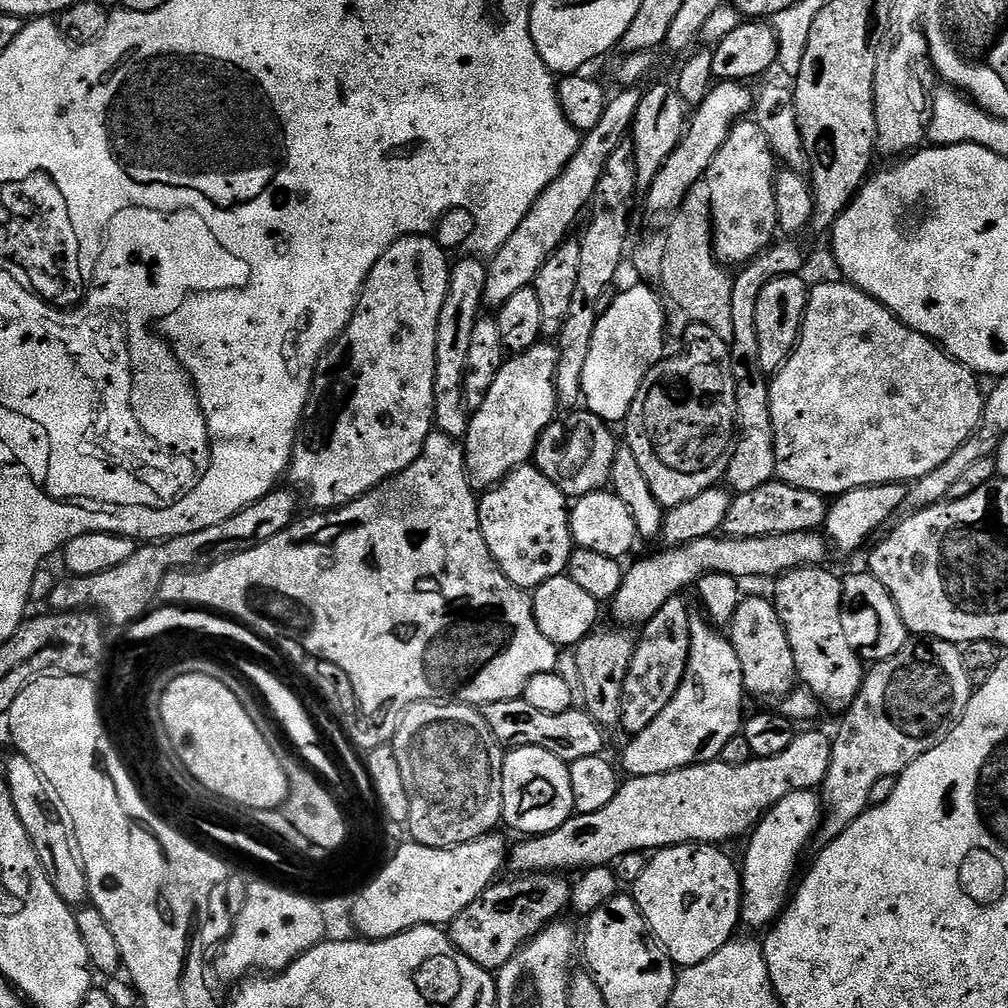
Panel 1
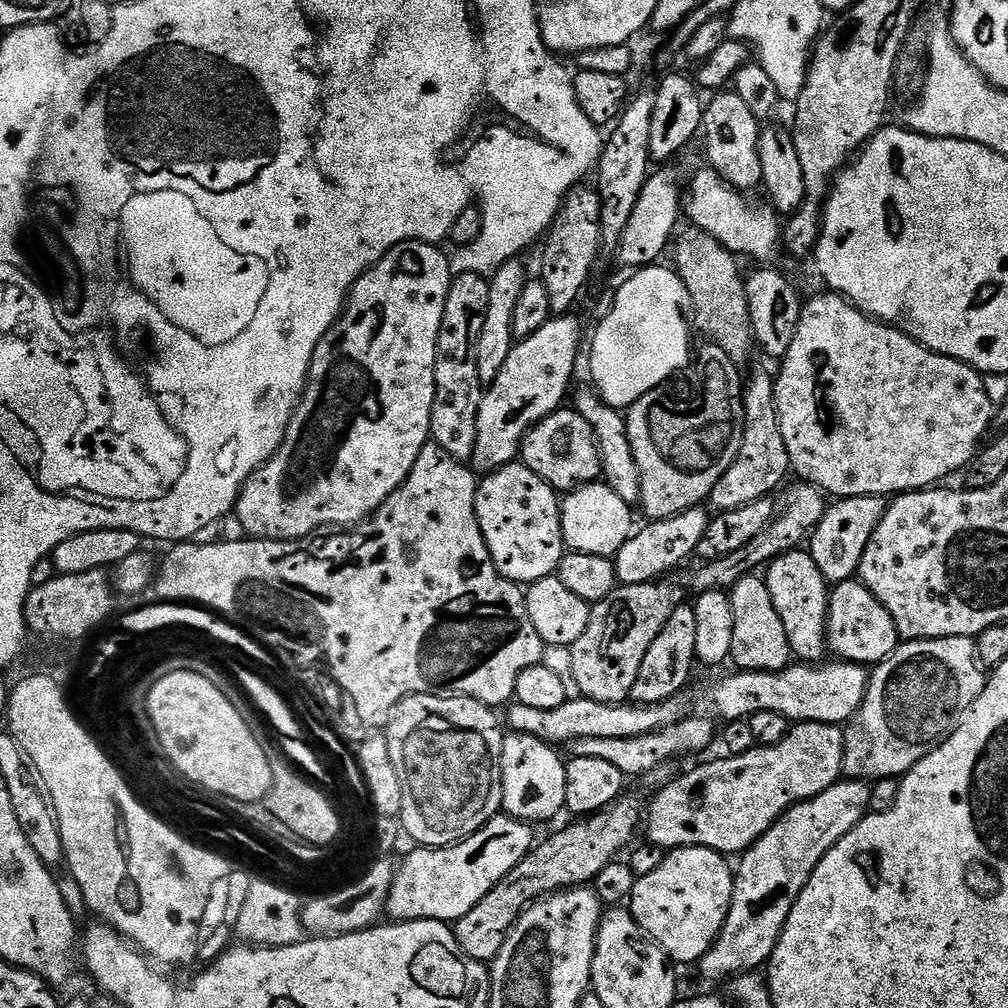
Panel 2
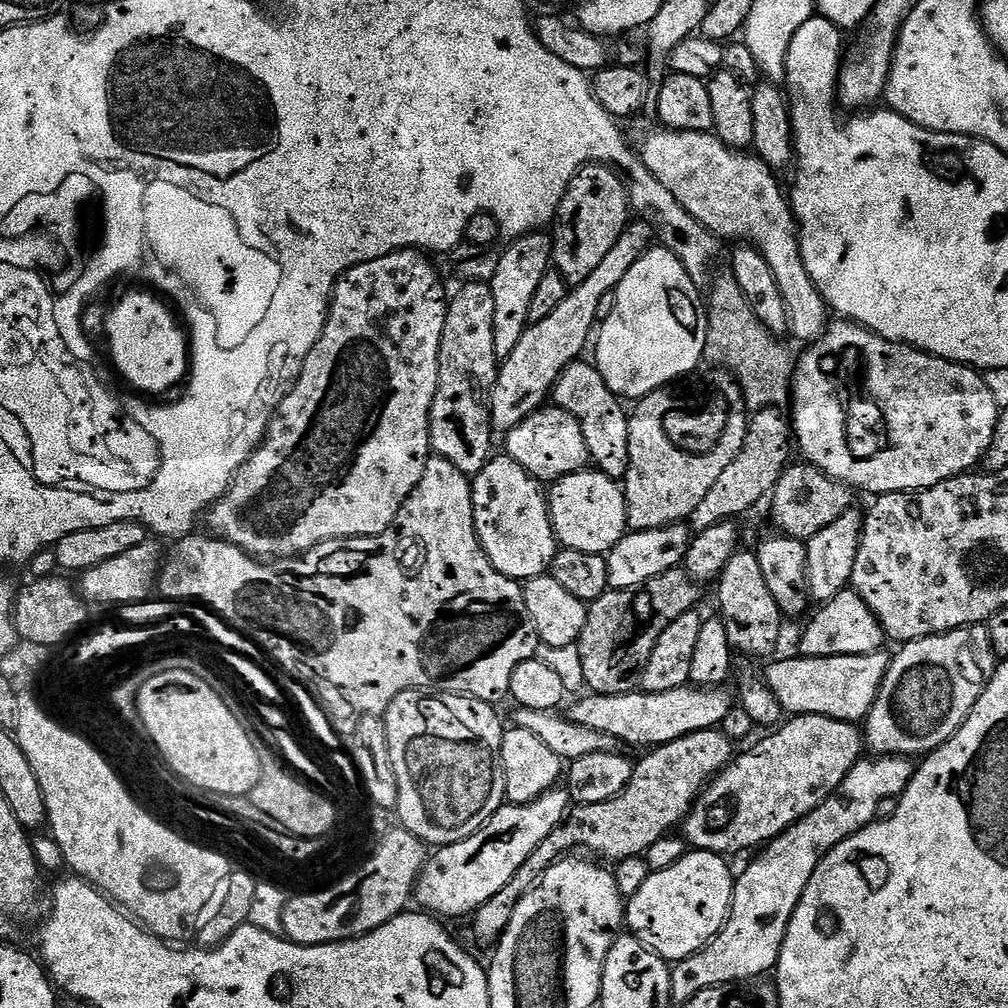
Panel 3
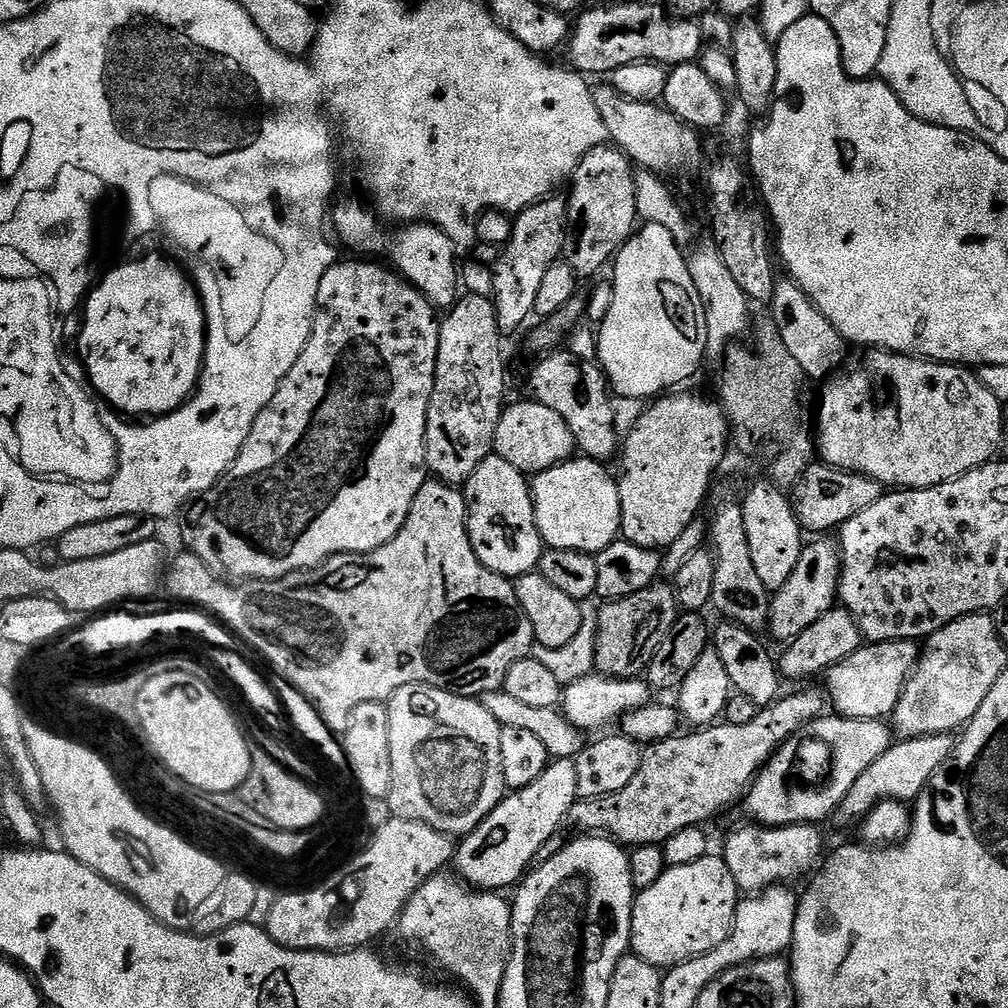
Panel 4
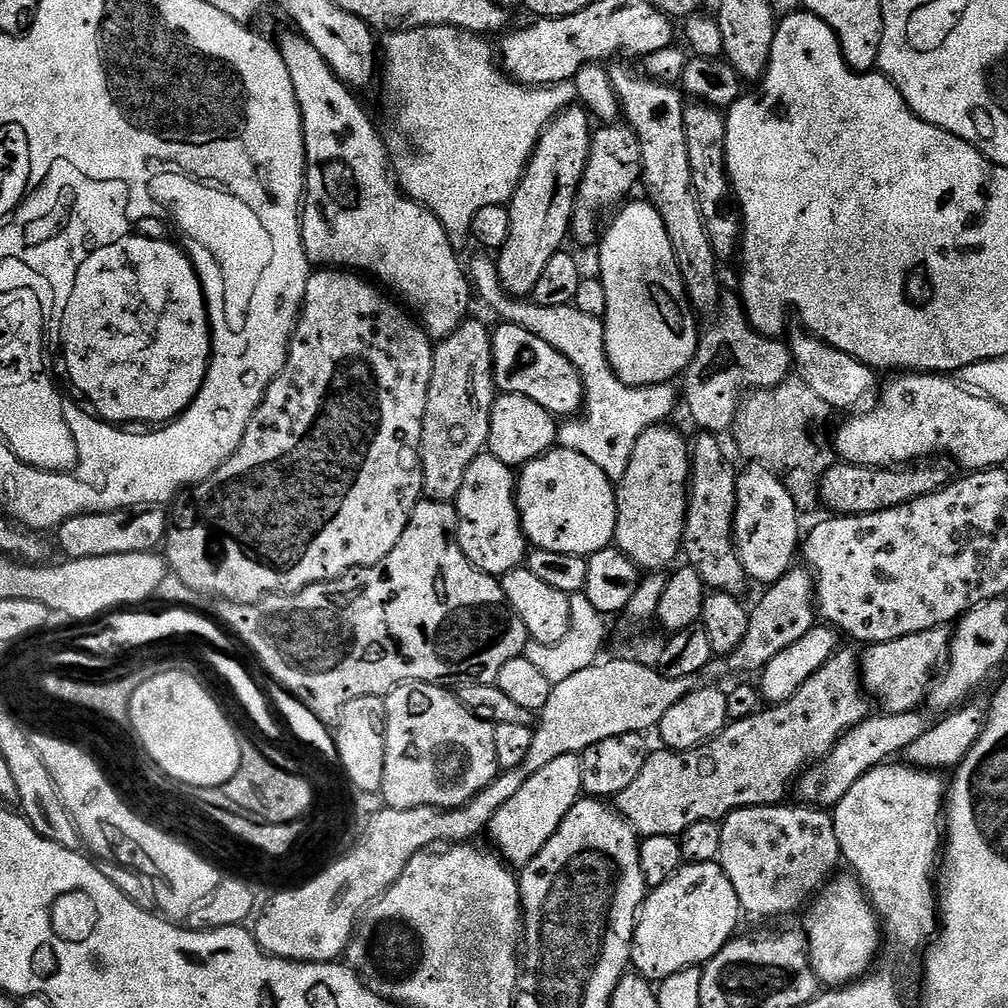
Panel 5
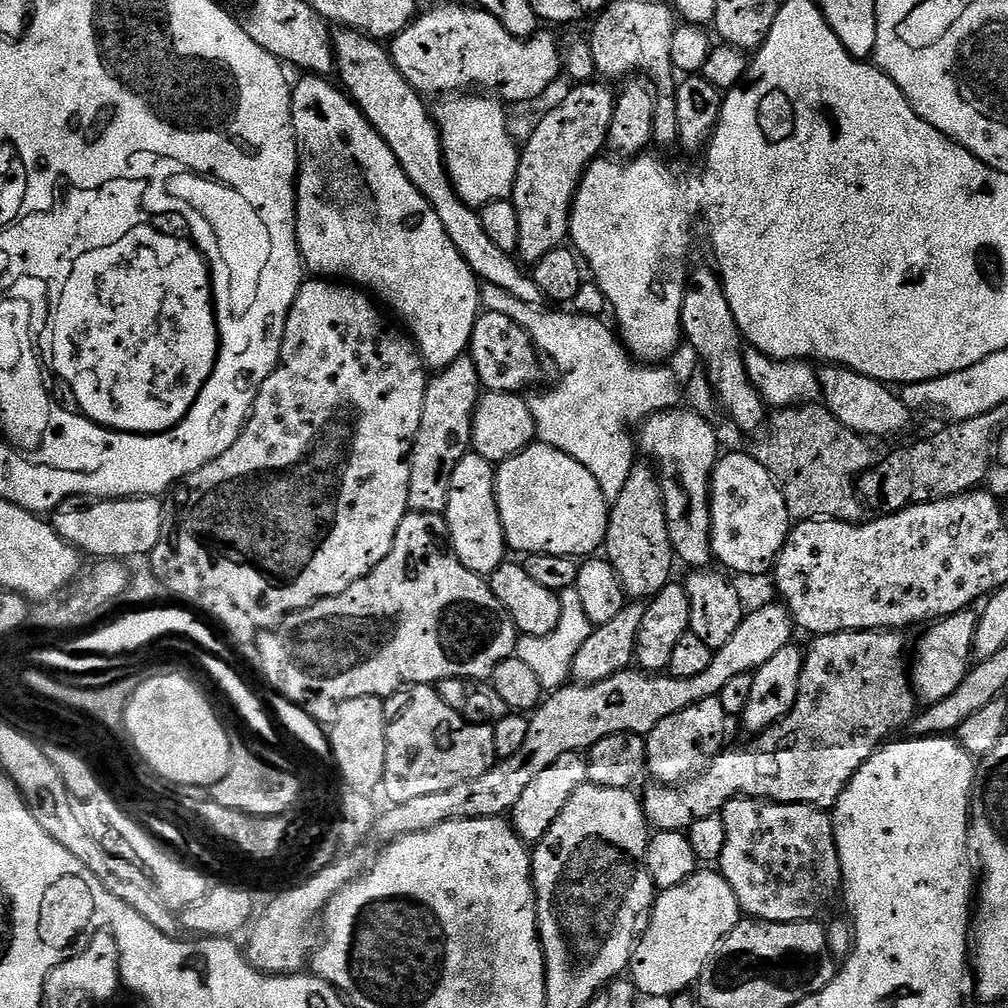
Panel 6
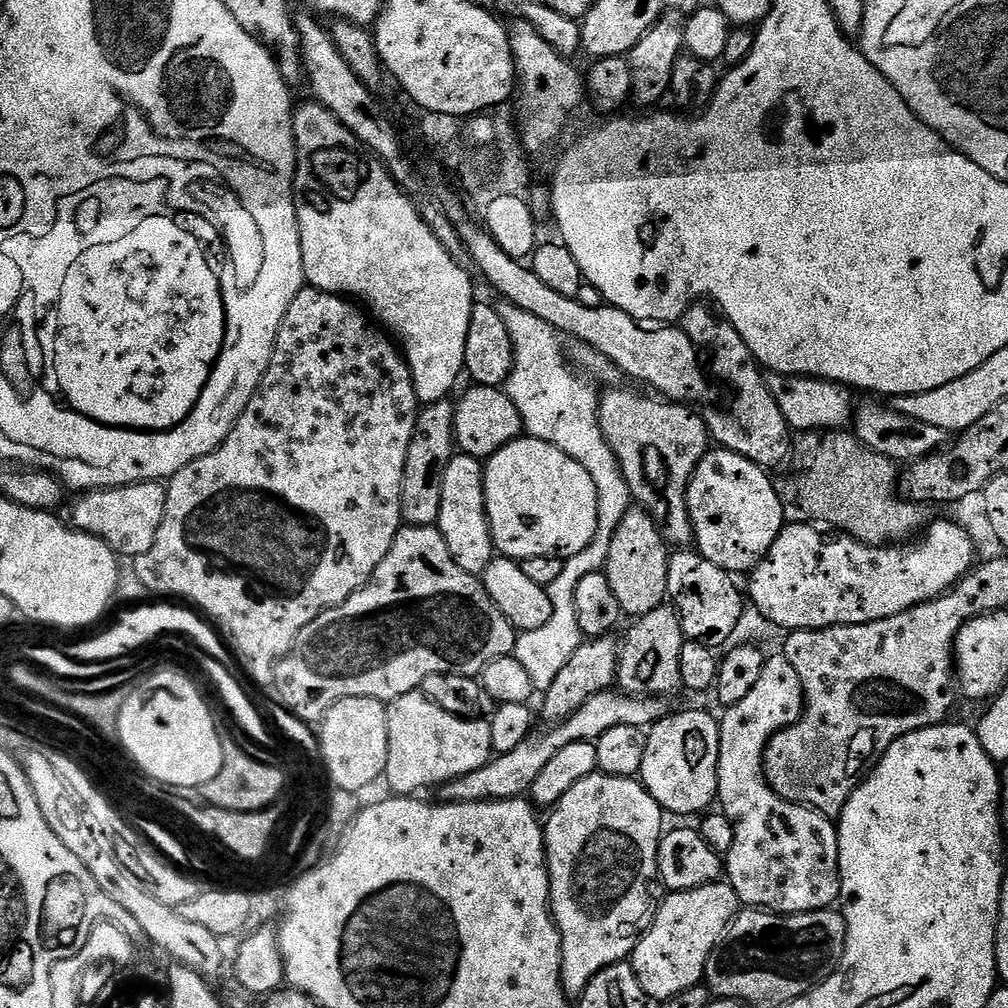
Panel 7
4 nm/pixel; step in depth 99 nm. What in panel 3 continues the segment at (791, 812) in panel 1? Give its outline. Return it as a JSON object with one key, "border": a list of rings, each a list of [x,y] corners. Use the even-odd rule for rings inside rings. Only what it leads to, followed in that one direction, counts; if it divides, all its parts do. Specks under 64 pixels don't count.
{"border":[[[881,756],[879,758],[861,758],[853,766],[849,773],[843,778],[840,785],[826,798],[821,805],[806,818],[794,822],[782,835],[775,836],[768,841],[766,847],[759,853],[760,857],[745,870],[744,873],[735,877],[732,886],[732,908],[728,911],[728,920],[724,924],[724,929],[715,936],[711,942],[698,954],[690,954],[690,958],[677,960],[671,965],[673,1005],[682,1006],[690,1002],[702,990],[717,988],[723,984],[739,984],[751,981],[753,978],[764,978],[764,976],[775,969],[782,942],[786,938],[786,930],[790,926],[790,918],[810,882],[810,874],[818,866],[820,858],[834,846],[841,844],[846,838],[858,834],[866,825],[873,823],[881,815],[880,807],[889,800],[895,801],[910,786],[912,775],[916,773],[917,765],[906,756]]]}

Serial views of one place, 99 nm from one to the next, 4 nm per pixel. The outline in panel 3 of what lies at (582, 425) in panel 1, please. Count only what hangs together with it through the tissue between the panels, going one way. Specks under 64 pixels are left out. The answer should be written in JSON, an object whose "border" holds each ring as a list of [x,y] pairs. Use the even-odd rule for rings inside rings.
{"border":[[[545,406],[518,422],[514,430],[506,433],[506,440],[506,454],[541,482],[555,482],[563,476],[583,472],[590,464],[586,437],[582,434],[582,426],[578,426],[578,418],[555,406]]]}

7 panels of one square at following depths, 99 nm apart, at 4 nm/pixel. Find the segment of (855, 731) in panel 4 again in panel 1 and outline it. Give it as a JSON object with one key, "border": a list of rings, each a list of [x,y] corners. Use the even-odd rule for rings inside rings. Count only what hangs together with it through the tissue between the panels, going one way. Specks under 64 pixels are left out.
{"border":[[[812,730],[801,731],[794,742],[790,742],[790,746],[782,750],[782,754],[774,754],[770,758],[754,758],[742,766],[730,766],[723,764],[721,760],[713,760],[711,764],[692,764],[673,772],[633,776],[621,783],[610,806],[602,806],[602,810],[594,810],[594,814],[574,814],[565,824],[558,826],[558,830],[545,836],[517,839],[517,844],[515,841],[511,845],[506,864],[516,874],[568,874],[571,873],[571,868],[583,870],[615,865],[617,860],[631,852],[648,854],[661,848],[673,848],[675,844],[720,846],[723,845],[723,840],[732,840],[735,836],[747,837],[760,823],[760,817],[782,798],[786,798],[786,794],[794,794],[803,788],[812,790],[819,787],[828,773],[830,761],[832,743],[829,735],[827,737],[822,732]]]}

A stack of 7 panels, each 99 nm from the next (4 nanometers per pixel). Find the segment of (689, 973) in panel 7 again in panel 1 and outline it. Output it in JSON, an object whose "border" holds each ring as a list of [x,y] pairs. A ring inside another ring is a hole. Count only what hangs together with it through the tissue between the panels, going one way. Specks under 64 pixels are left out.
{"border":[[[675,844],[673,848],[661,848],[648,860],[638,882],[630,886],[630,895],[648,923],[649,933],[677,969],[683,970],[698,966],[698,962],[706,962],[710,954],[722,950],[722,946],[726,946],[737,935],[736,927],[741,927],[742,872],[737,861],[735,864],[726,853],[720,851],[724,850],[710,844]]]}

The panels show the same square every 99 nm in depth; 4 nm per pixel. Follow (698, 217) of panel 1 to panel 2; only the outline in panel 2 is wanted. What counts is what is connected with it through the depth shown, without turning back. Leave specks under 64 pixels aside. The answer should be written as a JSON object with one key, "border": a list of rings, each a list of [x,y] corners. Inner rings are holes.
{"border":[[[699,230],[691,231],[681,231],[675,241],[674,270],[682,278],[692,299],[691,315],[694,317],[695,327],[697,324],[708,335],[707,339],[711,343],[726,350],[726,354],[736,365],[747,365],[754,356],[754,337],[748,309],[748,289],[745,277],[740,277],[740,268],[736,265],[737,257],[723,248],[710,234]]]}

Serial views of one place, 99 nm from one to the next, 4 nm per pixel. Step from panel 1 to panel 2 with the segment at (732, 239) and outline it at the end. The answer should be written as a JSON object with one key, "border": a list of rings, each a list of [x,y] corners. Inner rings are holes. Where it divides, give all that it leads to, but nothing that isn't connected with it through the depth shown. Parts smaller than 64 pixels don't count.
{"border":[[[720,90],[711,101],[707,101],[704,110],[702,140],[708,143],[707,163],[715,172],[737,190],[759,189],[762,184],[762,162],[758,158],[758,142],[762,131],[761,121],[742,102],[734,90]]]}

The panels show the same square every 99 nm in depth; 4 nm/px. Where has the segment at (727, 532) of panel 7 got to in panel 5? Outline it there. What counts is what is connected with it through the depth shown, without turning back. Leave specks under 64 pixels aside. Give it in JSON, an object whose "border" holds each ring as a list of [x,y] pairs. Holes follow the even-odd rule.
{"border":[[[749,463],[747,467],[748,469],[741,471],[736,478],[736,513],[732,515],[732,535],[736,541],[736,553],[749,581],[757,580],[761,586],[767,586],[778,583],[797,563],[798,549],[802,544],[802,516],[794,506],[794,498],[790,498],[790,490],[782,486],[782,482],[774,473],[760,464]]]}

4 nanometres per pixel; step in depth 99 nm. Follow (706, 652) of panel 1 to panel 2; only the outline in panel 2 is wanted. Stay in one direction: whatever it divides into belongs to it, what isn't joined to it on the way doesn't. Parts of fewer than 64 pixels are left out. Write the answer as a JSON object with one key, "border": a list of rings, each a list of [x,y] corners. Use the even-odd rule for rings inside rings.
{"border":[[[693,714],[686,720],[679,720],[676,724],[634,738],[578,738],[567,745],[566,752],[569,757],[603,758],[613,766],[618,766],[626,778],[647,777],[656,768],[663,768],[672,762],[668,760],[688,756],[691,752],[706,751],[712,744],[712,724],[711,719]]]}

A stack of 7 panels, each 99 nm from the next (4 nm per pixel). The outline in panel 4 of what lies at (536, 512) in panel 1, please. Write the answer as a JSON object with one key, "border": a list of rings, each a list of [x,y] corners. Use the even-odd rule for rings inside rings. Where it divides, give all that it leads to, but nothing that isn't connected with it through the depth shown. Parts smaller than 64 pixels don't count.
{"border":[[[493,454],[469,474],[462,491],[468,511],[470,546],[474,546],[482,566],[509,578],[537,571],[546,545],[538,530],[529,477],[510,466],[506,458]]]}

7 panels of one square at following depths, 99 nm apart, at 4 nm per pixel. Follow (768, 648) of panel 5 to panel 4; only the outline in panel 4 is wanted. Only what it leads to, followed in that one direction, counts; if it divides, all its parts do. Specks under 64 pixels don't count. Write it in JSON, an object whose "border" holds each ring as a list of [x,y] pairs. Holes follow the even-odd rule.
{"border":[[[816,538],[805,543],[802,554],[798,558],[798,566],[794,566],[794,574],[771,597],[772,609],[768,615],[767,631],[772,631],[776,640],[791,642],[802,634],[818,618],[822,618],[831,608],[837,607],[840,590],[840,554],[835,543],[828,538]]]}

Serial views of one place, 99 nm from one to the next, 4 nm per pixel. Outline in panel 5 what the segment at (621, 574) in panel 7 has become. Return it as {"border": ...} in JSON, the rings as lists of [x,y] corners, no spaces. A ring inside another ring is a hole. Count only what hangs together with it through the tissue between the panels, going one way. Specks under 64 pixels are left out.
{"border":[[[667,423],[656,424],[640,435],[634,454],[630,454],[630,466],[626,466],[626,474],[615,485],[615,547],[645,573],[671,569],[677,563],[676,556],[678,560],[681,555],[684,542],[688,444],[668,427]]]}

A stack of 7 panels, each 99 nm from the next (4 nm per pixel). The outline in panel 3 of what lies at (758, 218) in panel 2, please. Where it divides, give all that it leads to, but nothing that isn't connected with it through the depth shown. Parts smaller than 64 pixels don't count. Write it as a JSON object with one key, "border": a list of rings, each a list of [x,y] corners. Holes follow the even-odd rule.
{"border":[[[659,131],[650,133],[645,138],[644,145],[638,148],[638,155],[644,161],[646,170],[650,170],[650,174],[654,174],[654,178],[658,178],[658,182],[666,186],[666,190],[674,194],[678,202],[682,202],[686,211],[698,218],[698,222],[702,222],[702,226],[706,226],[721,241],[747,242],[751,247],[758,249],[762,258],[766,258],[766,266],[774,270],[774,282],[778,282],[778,290],[782,290],[790,336],[796,340],[804,340],[803,342],[815,342],[830,323],[830,309],[814,286],[800,257],[796,217],[792,215],[792,206],[785,189],[783,192],[776,181],[777,173],[759,156],[744,150],[727,148],[712,132]]]}

